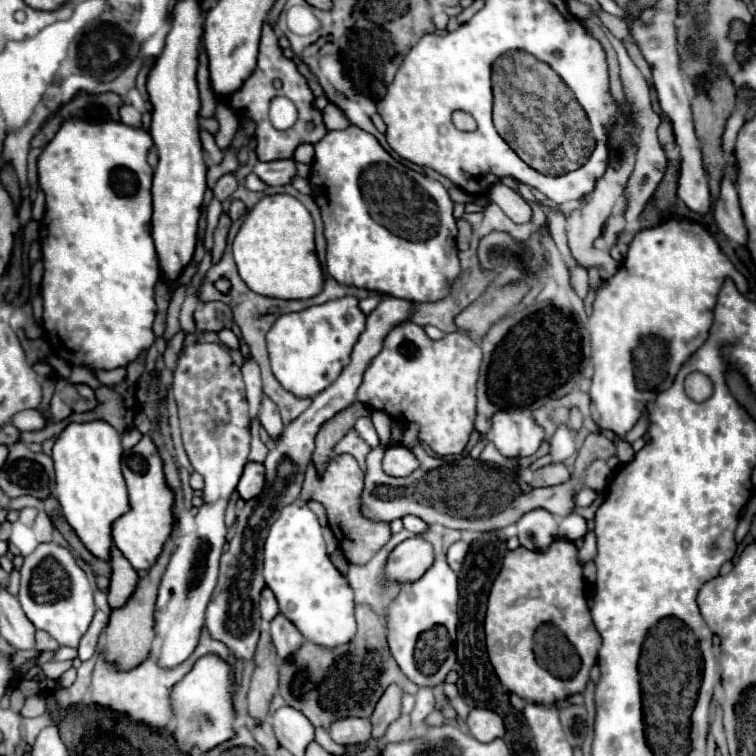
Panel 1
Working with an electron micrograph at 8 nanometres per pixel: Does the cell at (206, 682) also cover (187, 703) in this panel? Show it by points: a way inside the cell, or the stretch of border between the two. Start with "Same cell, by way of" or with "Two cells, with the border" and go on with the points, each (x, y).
Same cell, by way of (196, 690)

